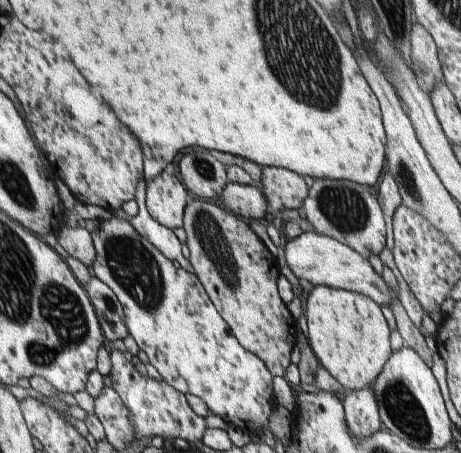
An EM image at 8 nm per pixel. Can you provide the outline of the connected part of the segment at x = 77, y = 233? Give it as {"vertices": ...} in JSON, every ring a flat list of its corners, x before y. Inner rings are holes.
{"vertices":[[66,225,61,226,56,232,58,243,68,252,69,257,75,258,91,268,96,259,96,250,92,241,92,234,80,226,72,228]]}

